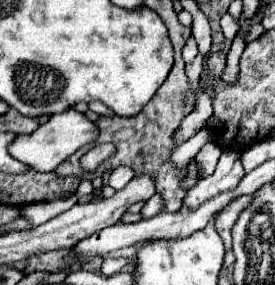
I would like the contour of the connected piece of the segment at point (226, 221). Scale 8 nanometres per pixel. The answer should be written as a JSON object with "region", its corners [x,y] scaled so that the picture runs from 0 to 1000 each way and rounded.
{"region":[[[887,684],[887,691],[865,691],[851,712],[836,712],[800,754],[793,754],[793,768],[778,775],[778,804],[785,804],[785,818],[800,825],[800,839],[815,846],[815,867],[836,881],[844,874],[844,825],[836,825],[836,811],[844,811],[844,789],[858,782],[858,768],[865,768],[865,754],[916,712],[916,698],[924,698],[924,684]]]}

